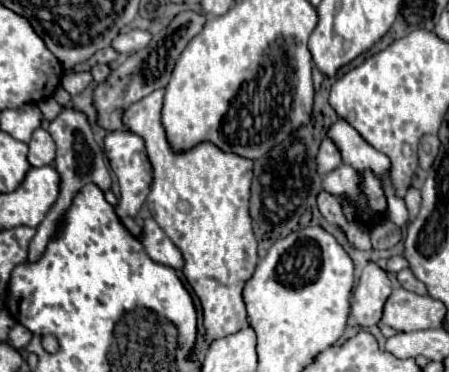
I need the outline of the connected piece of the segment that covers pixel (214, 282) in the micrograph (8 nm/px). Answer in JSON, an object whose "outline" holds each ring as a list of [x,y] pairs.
{"outline":[[[156,89],[126,107],[122,125],[144,139],[154,169],[154,183],[146,203],[156,223],[184,255],[186,265],[182,271],[202,303],[206,337],[214,341],[248,325],[242,289],[258,263],[256,237],[248,215],[254,163],[236,153],[224,153],[210,141],[202,141],[188,151],[174,151],[160,121],[162,99],[164,89]]]}

